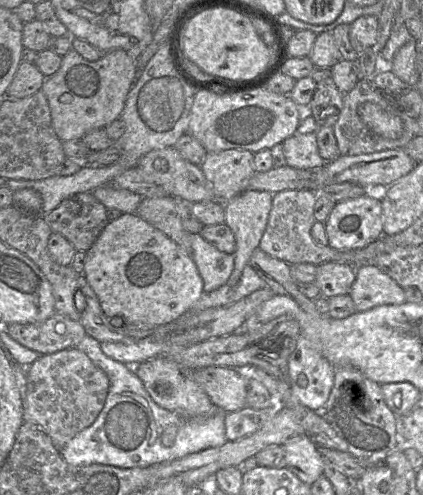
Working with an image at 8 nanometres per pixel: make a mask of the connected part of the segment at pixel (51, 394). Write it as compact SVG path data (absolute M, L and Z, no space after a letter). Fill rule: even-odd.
M78 349L42 355L26 368L23 421L35 424L61 450L79 432L97 419L109 391L109 378Z

